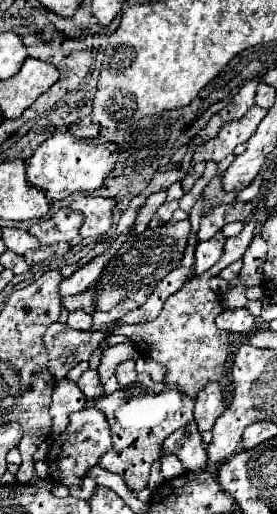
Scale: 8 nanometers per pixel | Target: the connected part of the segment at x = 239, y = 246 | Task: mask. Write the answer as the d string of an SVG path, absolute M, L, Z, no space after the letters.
M248 221L242 229L240 235L226 239L224 245L224 253L220 257L220 261L208 269L206 273L192 278L188 283L188 287L184 287L182 291L178 291L176 295L166 299L166 305L160 313L158 319L154 319L152 323L140 323L140 325L122 325L120 317L124 317L128 311L138 309L146 297L152 293L152 285L144 285L136 291L130 291L116 307L112 307L110 311L98 311L96 309L96 299L94 299L94 287L82 291L80 295L70 295L62 299L62 305L66 311L78 311L84 309L86 313L90 313L94 317L92 323L92 331L108 331L114 335L124 335L128 337L138 349L146 349L146 357L158 361L160 365L166 367L166 375L164 375L164 383L166 385L176 385L186 397L196 399L198 391L202 391L208 383L212 381L220 381L222 371L224 371L224 363L228 359L228 331L222 331L216 327L214 319L224 311L222 309L221 296L214 293L208 287L208 281L216 275L220 275L220 271L224 267L228 267L234 261L242 259L244 251L248 249L252 237L256 231L256 221Z

